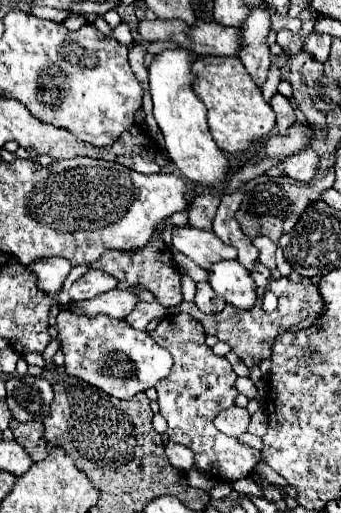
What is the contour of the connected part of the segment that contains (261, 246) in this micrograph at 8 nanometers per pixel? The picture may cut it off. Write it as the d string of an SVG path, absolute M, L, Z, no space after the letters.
M255 237L253 239L253 245L259 249L259 261L269 267L269 269L275 269L277 263L275 263L275 251L277 251L277 243L273 243L271 239L267 237Z

